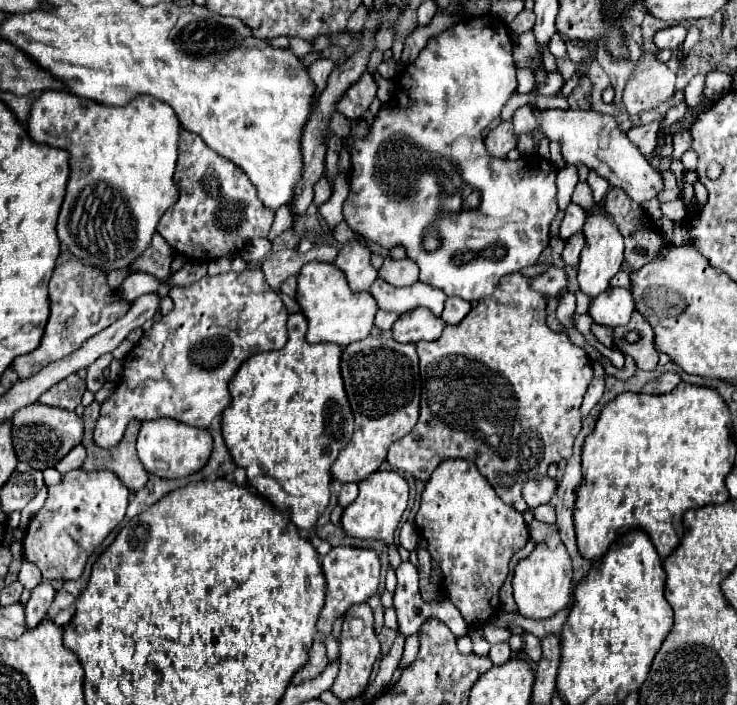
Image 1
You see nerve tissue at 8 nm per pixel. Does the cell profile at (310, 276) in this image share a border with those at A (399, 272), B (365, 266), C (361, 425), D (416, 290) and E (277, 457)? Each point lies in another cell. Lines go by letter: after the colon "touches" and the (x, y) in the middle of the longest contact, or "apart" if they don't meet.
A: apart
B: touches (347, 281)
C: touches (360, 339)
D: touches (374, 299)
E: touches (318, 342)

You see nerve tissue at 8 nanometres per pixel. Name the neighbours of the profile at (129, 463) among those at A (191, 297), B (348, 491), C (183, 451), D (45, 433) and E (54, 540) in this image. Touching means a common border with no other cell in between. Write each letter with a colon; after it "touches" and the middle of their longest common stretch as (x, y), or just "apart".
A: touches (120, 438)
B: apart
C: touches (137, 453)
D: touches (83, 430)
E: touches (110, 471)

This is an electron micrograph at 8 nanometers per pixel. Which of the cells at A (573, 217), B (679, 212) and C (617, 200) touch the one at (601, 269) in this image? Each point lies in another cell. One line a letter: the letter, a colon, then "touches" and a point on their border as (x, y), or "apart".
A: touches (585, 221)
B: apart
C: touches (618, 231)

